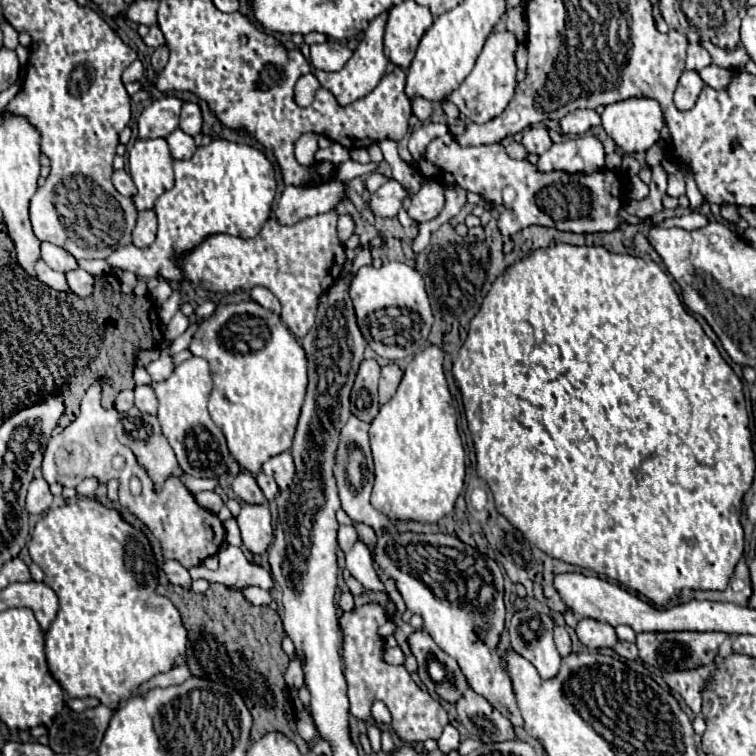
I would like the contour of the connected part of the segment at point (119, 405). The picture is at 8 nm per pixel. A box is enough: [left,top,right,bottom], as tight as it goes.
[115,390,134,412]

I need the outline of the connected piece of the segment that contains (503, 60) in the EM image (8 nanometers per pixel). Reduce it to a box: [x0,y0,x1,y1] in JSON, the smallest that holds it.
[445,31,518,123]

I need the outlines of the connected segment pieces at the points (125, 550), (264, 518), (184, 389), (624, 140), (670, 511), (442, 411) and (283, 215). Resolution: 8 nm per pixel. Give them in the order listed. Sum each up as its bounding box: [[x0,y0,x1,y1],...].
[[27,497,187,709],[235,503,273,555],[153,357,231,479],[601,97,663,153],[453,245,755,607],[369,345,465,523],[275,179,345,225]]

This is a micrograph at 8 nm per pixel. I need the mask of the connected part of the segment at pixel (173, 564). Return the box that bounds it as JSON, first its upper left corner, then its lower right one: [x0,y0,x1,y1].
[163,561,193,591]

